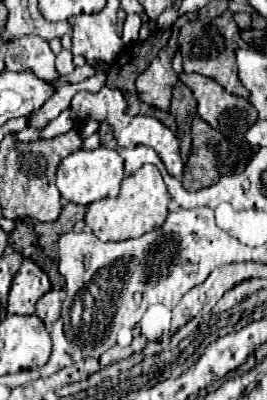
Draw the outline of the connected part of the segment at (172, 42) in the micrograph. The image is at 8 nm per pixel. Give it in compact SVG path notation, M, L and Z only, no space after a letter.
M181 17L172 26L168 44L158 52L158 56L150 62L150 66L136 78L136 90L140 100L160 110L168 110L170 90L178 82L178 74L172 70L172 58L176 54L179 31L184 23L185 18Z

